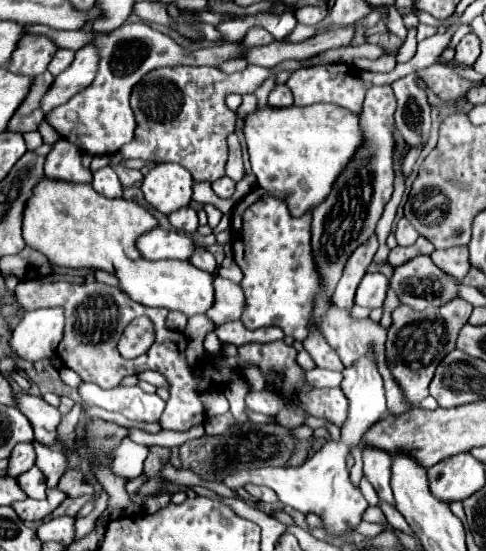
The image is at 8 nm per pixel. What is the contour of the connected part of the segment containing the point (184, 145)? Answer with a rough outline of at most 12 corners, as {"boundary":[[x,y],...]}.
{"boundary":[[380,45],[330,49],[310,63],[154,69],[132,89],[124,159],[178,163],[194,183],[224,177],[230,93],[272,73],[378,59]]}

